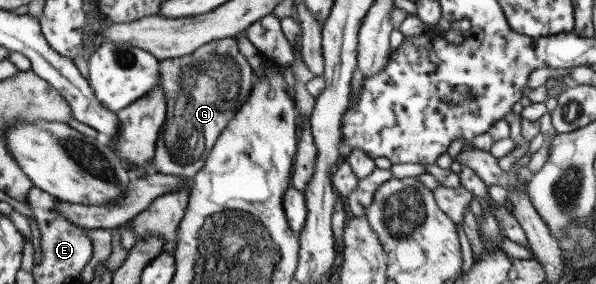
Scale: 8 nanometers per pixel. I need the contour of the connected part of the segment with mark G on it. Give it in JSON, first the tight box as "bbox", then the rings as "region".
{"bbox":[151,38,253,178],"region":[[[232,38],[213,40],[189,55],[159,61],[166,119],[160,128],[151,169],[162,175],[191,178],[203,165],[208,150],[251,89],[253,72]]]}

